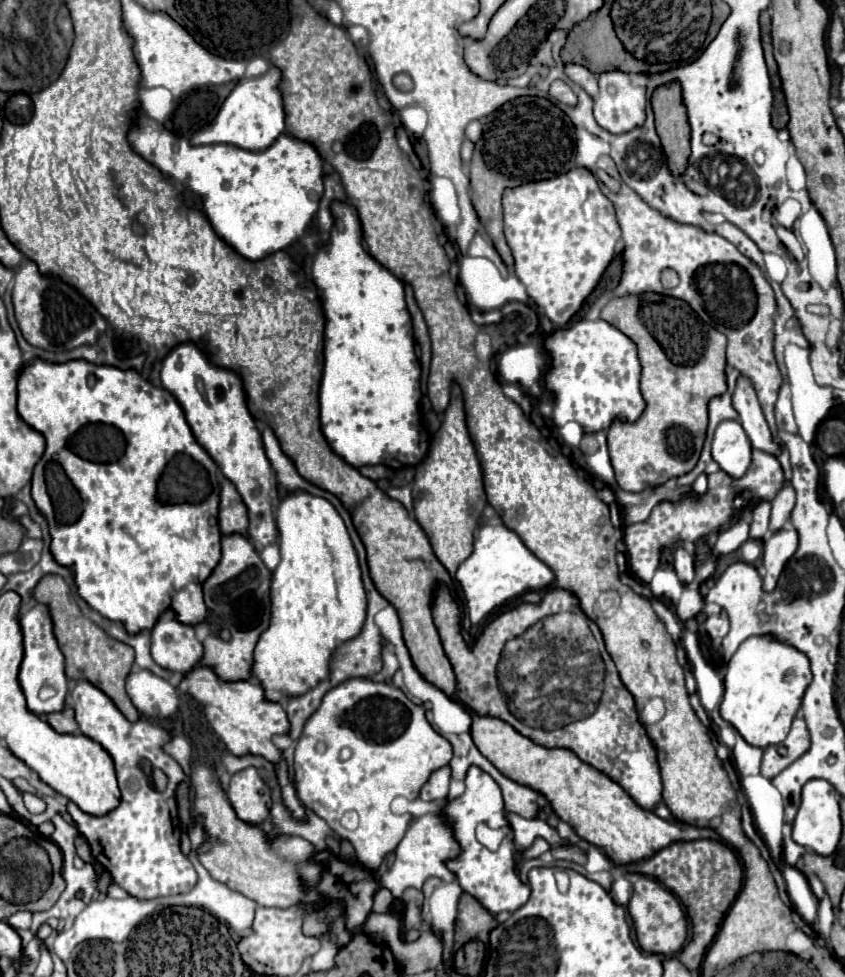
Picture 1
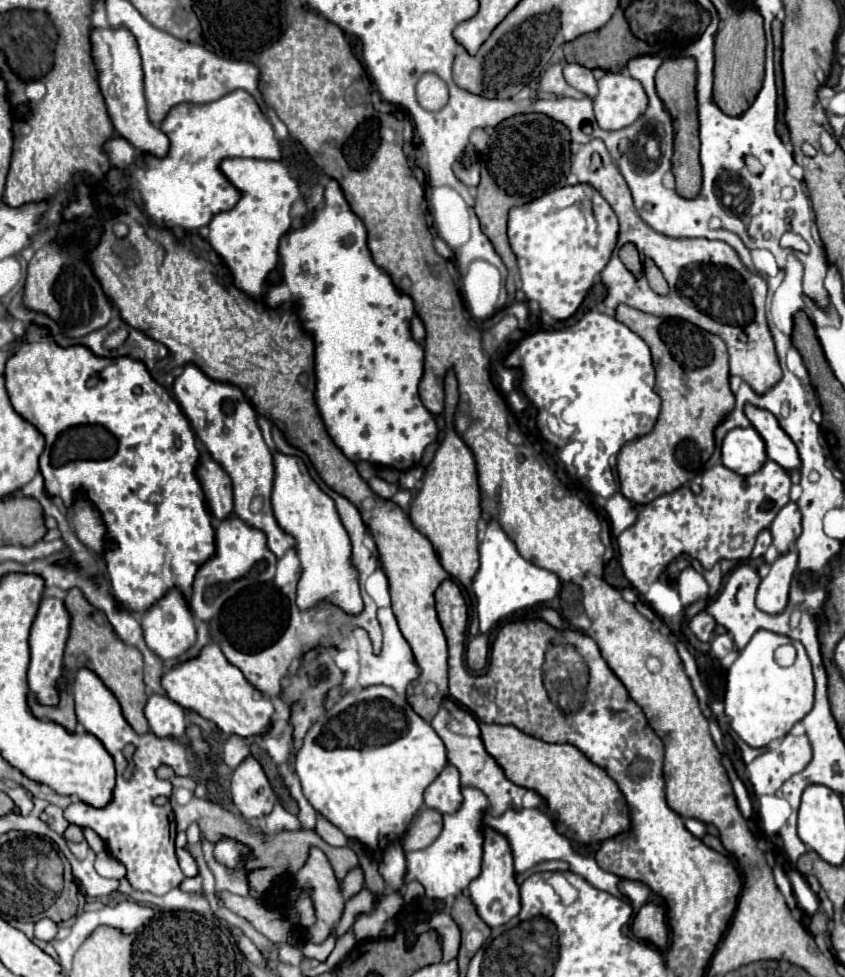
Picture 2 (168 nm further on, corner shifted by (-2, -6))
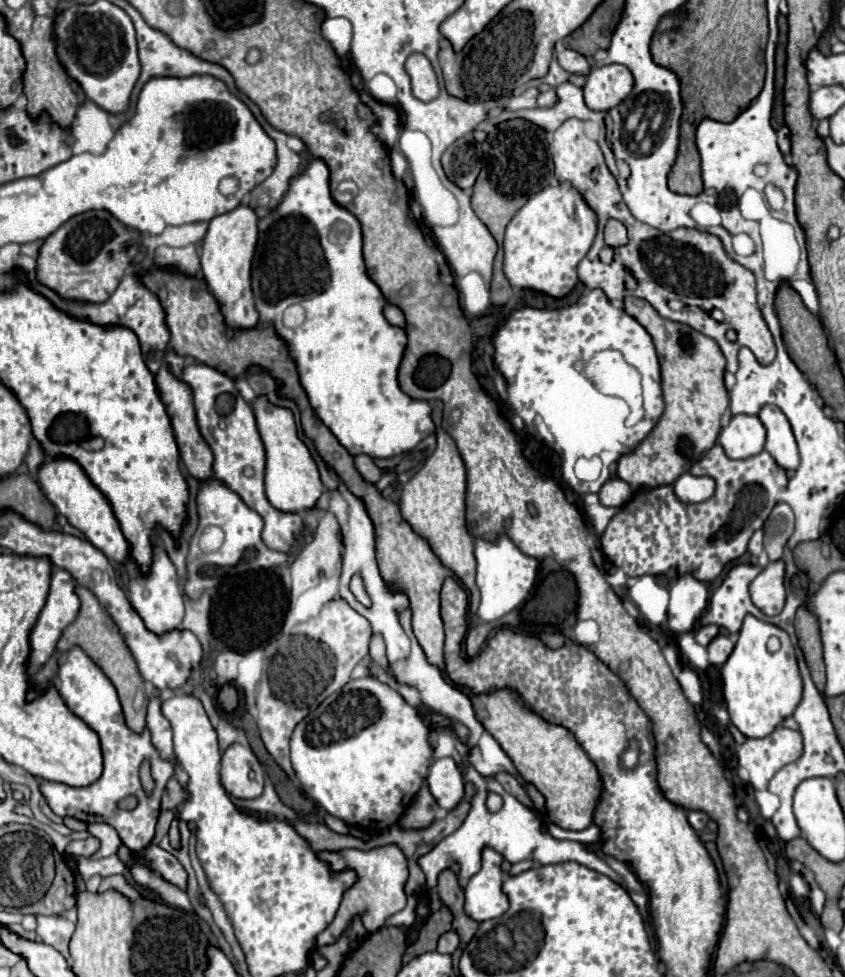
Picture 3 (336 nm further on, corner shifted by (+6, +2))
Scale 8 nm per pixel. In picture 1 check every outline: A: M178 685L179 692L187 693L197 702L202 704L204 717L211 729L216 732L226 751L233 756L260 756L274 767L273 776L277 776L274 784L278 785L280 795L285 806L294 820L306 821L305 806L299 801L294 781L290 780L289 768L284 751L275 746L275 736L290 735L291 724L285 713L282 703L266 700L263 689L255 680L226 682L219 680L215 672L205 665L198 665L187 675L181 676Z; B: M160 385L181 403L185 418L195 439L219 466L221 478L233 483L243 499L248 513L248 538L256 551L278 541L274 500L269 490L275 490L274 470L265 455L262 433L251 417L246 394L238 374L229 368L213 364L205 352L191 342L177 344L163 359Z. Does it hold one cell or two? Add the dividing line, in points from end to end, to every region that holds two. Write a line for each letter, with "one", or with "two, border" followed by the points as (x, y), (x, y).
A: one
B: one

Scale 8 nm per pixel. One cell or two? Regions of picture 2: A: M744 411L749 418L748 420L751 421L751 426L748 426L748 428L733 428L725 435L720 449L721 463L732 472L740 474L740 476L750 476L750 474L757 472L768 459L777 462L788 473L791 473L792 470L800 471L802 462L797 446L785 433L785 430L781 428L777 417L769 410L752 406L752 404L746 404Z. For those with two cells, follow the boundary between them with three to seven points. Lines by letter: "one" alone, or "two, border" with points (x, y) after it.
A: two, border (752, 424), (752, 427), (764, 442), (765, 453), (768, 458)

